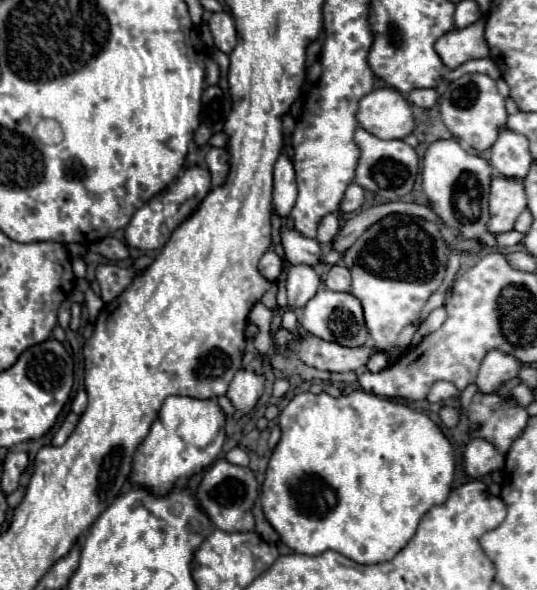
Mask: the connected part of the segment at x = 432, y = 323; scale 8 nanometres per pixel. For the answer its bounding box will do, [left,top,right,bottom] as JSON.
[412,306,446,346]

